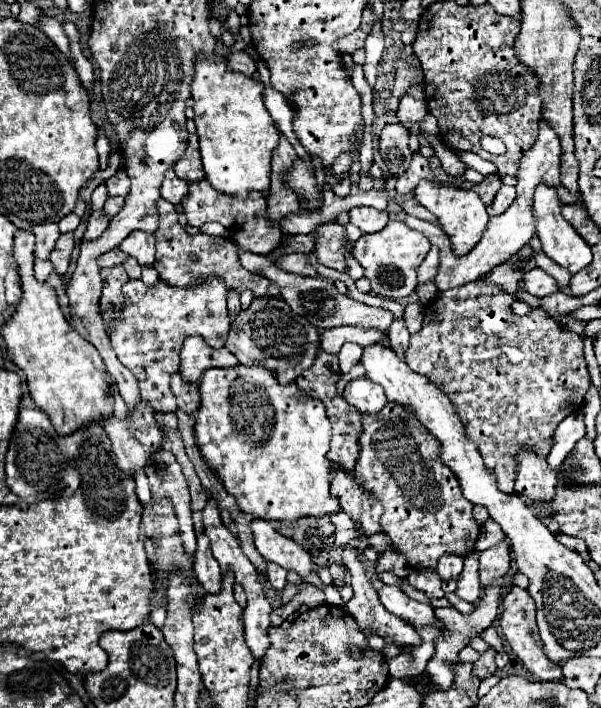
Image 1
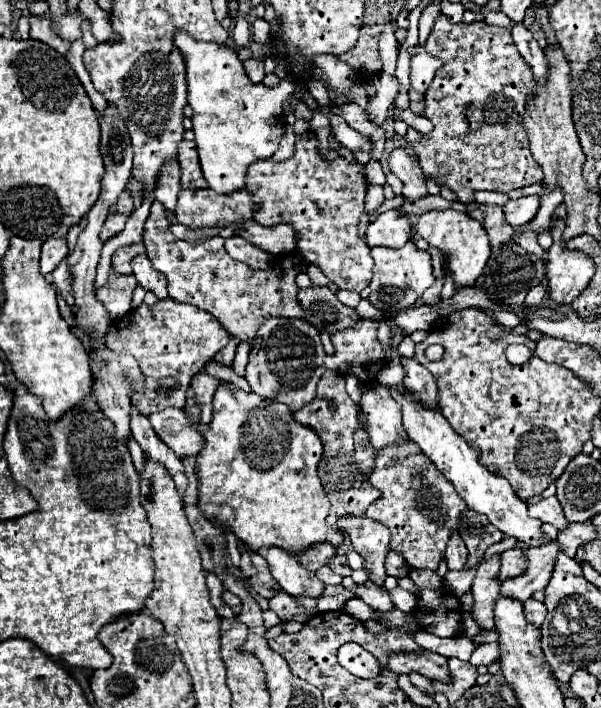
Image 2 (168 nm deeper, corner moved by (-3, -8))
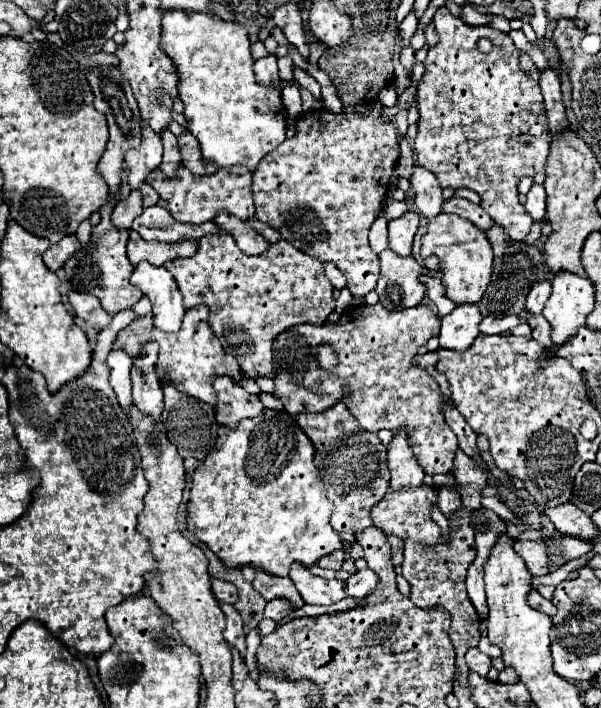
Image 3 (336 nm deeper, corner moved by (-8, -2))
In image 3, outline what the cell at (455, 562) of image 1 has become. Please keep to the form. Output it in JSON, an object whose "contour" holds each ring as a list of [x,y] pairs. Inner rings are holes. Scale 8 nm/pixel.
{"contour":[[[439,487],[439,509],[451,519],[451,515],[461,507],[461,495],[453,491],[453,487]]]}

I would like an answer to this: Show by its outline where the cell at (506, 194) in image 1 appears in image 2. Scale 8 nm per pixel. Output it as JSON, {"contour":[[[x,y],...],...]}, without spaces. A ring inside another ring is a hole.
{"contour":[[[538,195],[520,197],[520,199],[510,199],[510,201],[504,205],[506,221],[508,221],[512,227],[520,227],[520,225],[528,223],[528,221],[536,215],[538,205],[540,205]]]}

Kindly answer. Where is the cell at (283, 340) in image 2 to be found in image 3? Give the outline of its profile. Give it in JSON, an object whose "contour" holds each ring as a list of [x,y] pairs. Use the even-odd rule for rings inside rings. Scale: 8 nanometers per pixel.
{"contour":[[[381,303],[373,307],[355,305],[355,319],[351,315],[345,323],[295,325],[283,331],[273,345],[277,365],[273,379],[277,389],[275,397],[291,415],[329,411],[329,407],[345,401],[365,431],[407,431],[413,455],[425,473],[451,473],[457,437],[449,431],[441,415],[441,391],[437,381],[413,363],[419,347],[439,335],[439,327],[441,317],[425,305],[387,311]],[[323,343],[333,345],[339,355],[339,365],[333,373],[319,369],[317,361],[313,361],[315,349]],[[345,389],[349,389],[347,395]]]}

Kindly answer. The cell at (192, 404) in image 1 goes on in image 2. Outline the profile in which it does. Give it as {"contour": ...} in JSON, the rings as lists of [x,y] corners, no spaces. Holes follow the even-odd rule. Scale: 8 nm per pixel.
{"contour":[[[202,371],[196,373],[196,377],[192,377],[190,389],[194,391],[194,401],[200,407],[202,423],[210,423],[210,419],[212,419],[212,397],[214,397],[218,383],[220,383],[218,379],[214,379]]]}

